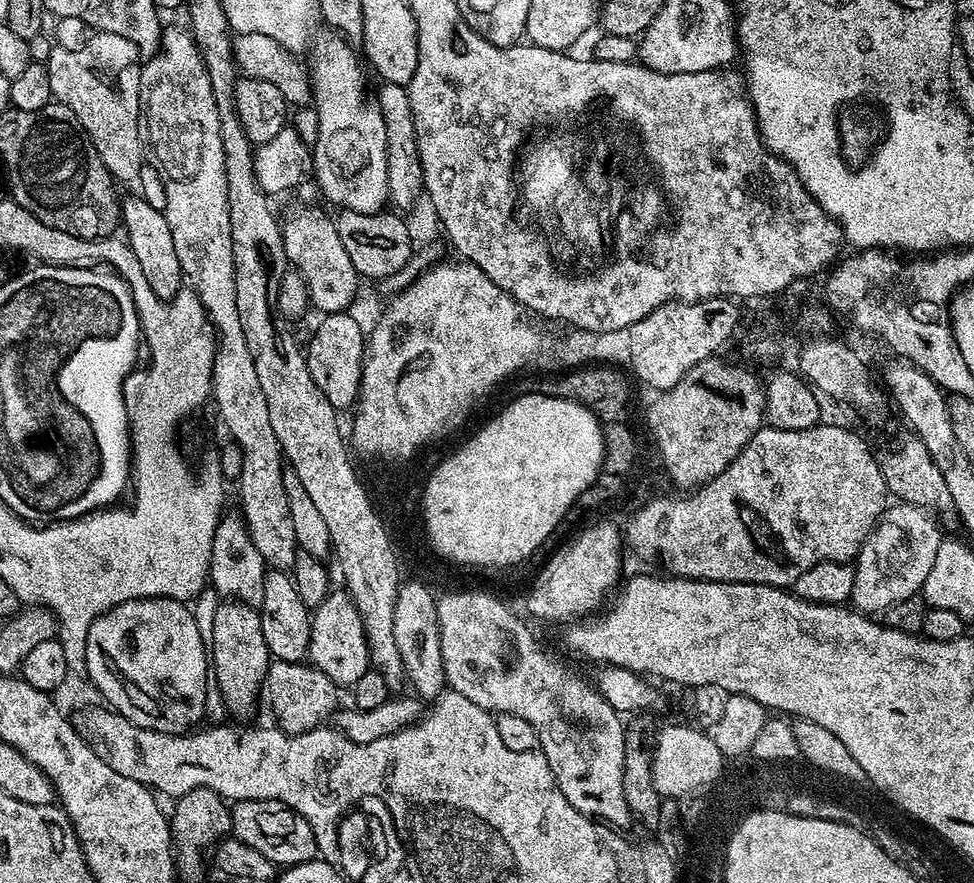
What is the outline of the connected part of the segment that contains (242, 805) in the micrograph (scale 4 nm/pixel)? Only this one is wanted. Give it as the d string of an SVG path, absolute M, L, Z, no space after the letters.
M238 800L231 805L231 810L231 835L266 854L266 858L277 866L304 864L307 860L317 859L316 839L314 830L310 830L310 822L290 806L277 800Z

